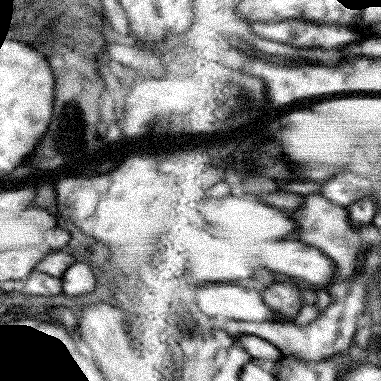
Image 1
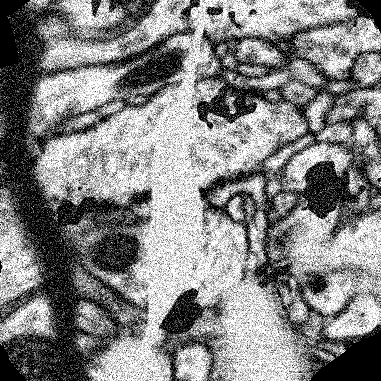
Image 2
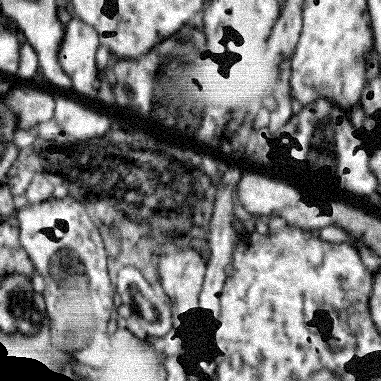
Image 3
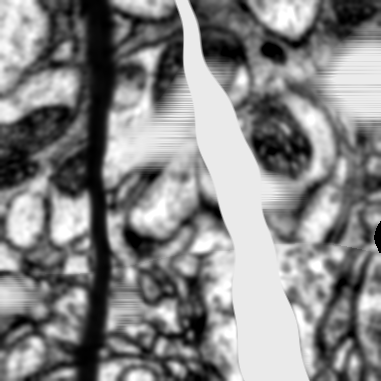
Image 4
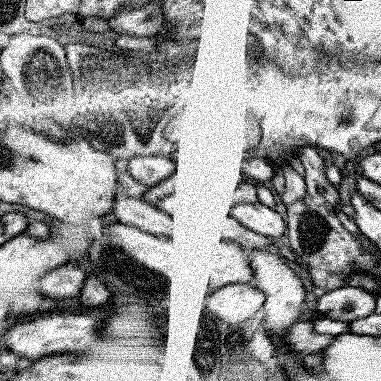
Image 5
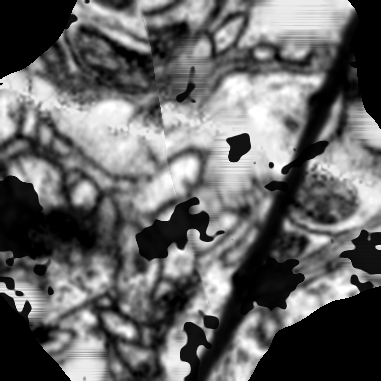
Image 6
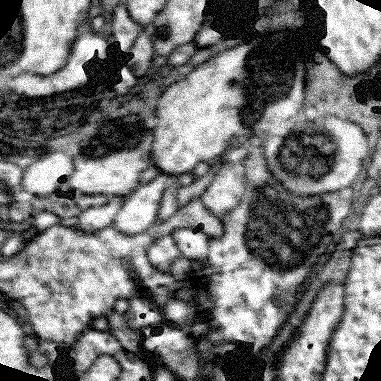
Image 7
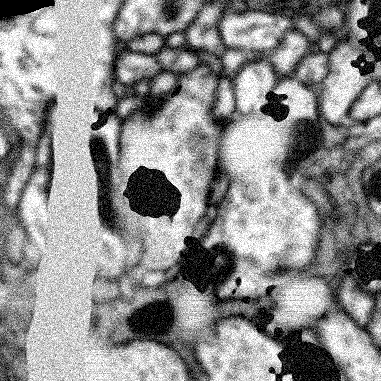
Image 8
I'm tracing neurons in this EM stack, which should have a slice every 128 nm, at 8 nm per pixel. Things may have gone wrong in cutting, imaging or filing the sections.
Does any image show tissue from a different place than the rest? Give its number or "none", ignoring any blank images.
3

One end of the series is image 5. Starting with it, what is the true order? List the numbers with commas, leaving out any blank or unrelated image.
5, 6, 7, 4, 1, 8, 2

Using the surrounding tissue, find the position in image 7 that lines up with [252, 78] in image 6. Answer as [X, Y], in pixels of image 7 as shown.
[196, 76]

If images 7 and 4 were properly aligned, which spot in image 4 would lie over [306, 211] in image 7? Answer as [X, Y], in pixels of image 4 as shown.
[304, 179]

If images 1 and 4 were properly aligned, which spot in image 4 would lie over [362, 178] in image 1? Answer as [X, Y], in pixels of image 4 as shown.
[148, 349]

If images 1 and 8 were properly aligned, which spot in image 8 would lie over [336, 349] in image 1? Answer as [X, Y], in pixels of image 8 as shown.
[353, 31]

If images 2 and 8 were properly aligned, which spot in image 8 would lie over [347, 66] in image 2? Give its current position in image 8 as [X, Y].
[165, 12]

